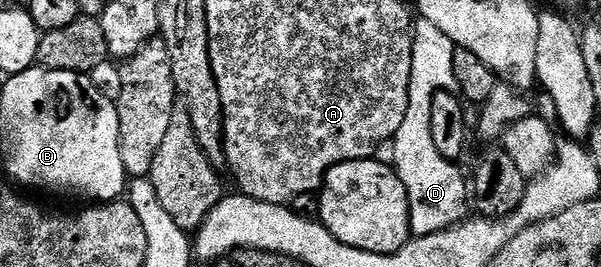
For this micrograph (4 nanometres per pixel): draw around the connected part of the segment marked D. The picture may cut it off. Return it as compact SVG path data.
M422 18L415 20L412 28L412 72L410 73L410 85L408 86L408 104L406 105L406 117L402 117L402 125L398 125L398 133L392 139L394 145L394 166L398 177L402 181L402 185L406 189L408 194L408 224L412 227L412 235L419 237L421 235L433 235L439 231L447 231L456 226L457 223L461 222L465 218L466 212L470 207L470 187L466 182L464 183L464 175L456 168L457 164L453 160L446 159L438 153L438 149L434 149L434 136L430 133L430 105L434 101L436 92L441 89L452 89L455 88L456 82L454 81L454 53L456 52L457 46L455 43L450 41L450 37L446 37L446 33L442 33L442 29L438 29L438 25L433 25L432 22L426 21Z

